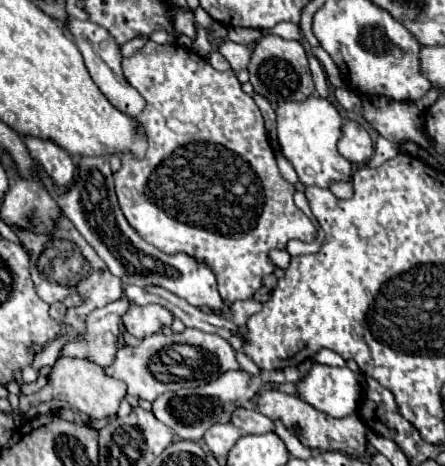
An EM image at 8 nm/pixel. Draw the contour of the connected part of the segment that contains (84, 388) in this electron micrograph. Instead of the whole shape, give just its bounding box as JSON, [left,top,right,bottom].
[32,355,126,419]

